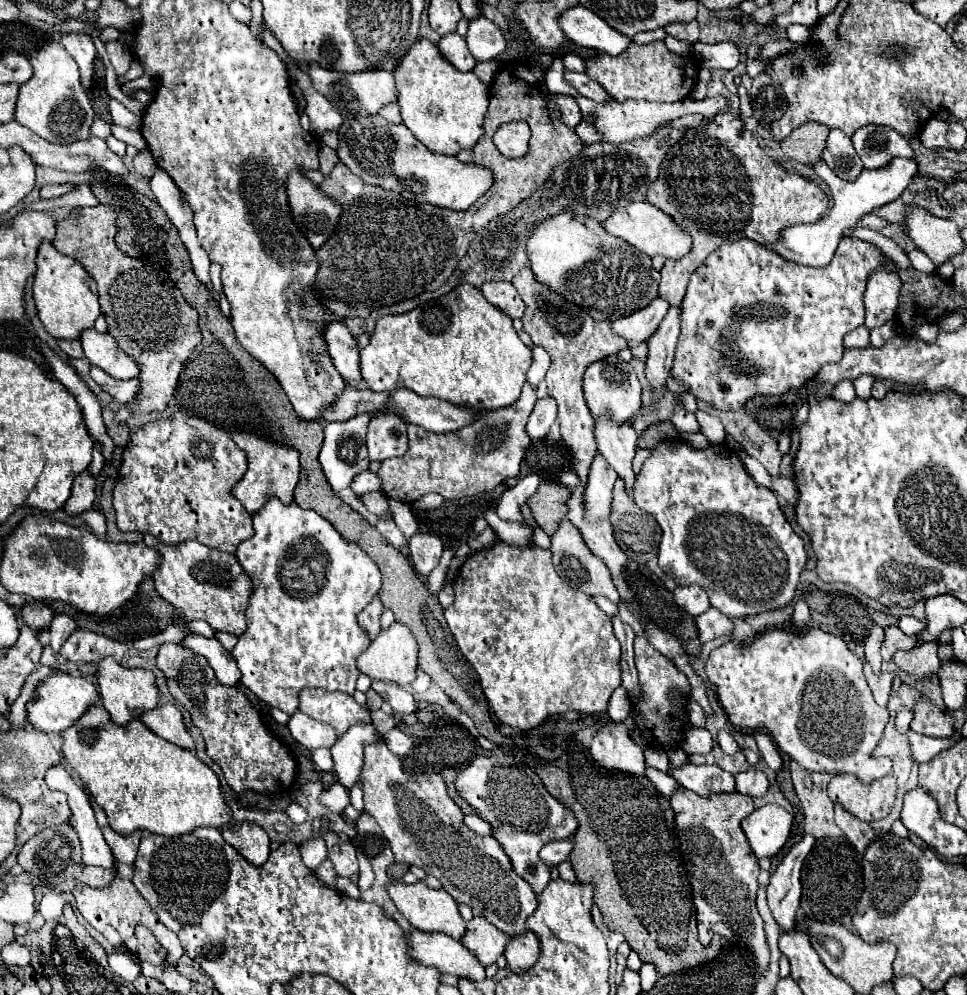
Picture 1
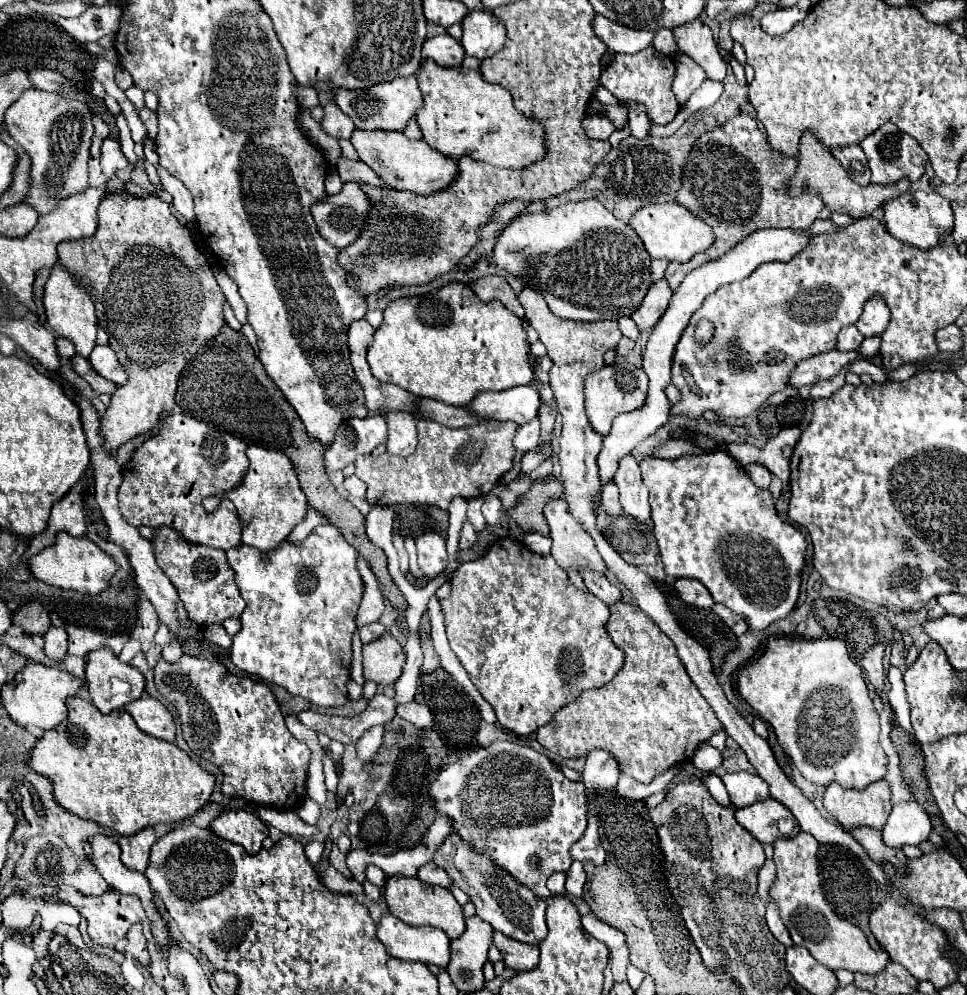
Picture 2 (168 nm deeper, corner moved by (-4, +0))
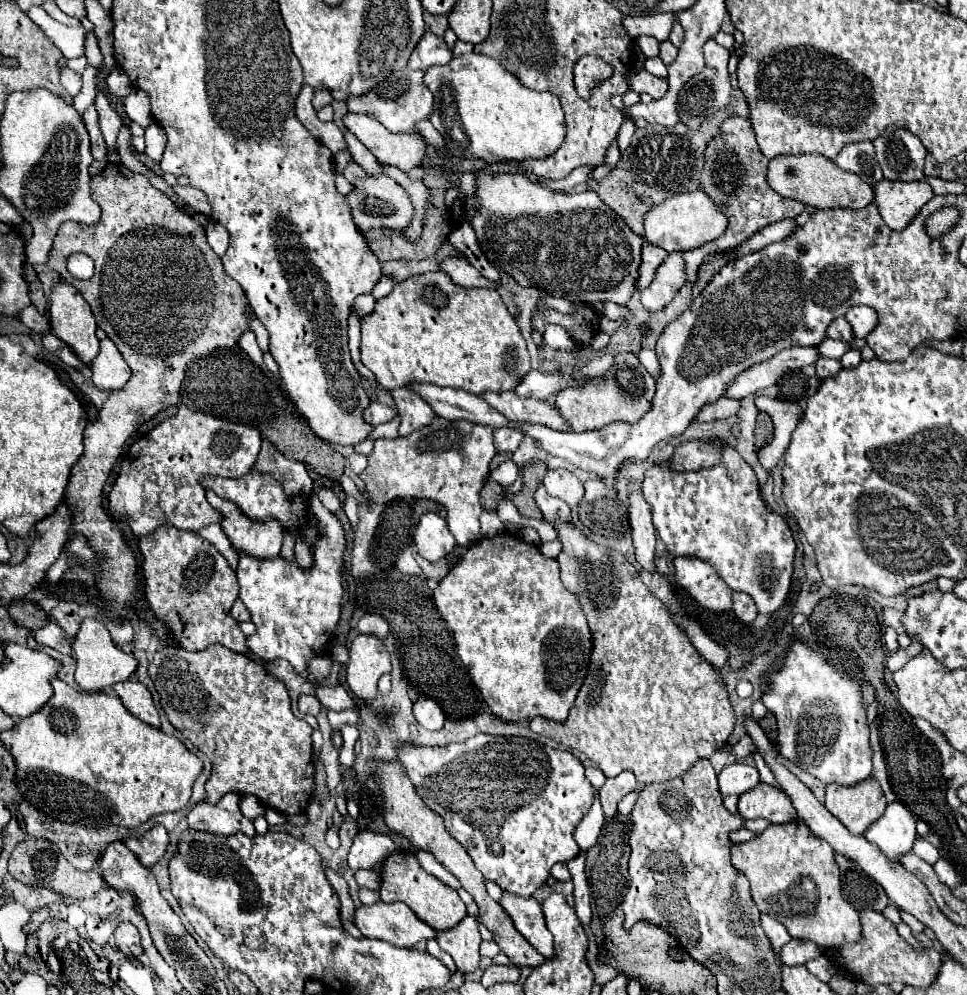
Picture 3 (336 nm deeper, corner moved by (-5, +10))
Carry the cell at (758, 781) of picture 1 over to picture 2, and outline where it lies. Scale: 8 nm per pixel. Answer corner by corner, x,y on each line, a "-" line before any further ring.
750,772
724,774
722,782
728,788
732,804
738,806
738,808
744,808
748,804
760,802
760,800
770,796
768,794
768,784
758,774
750,774

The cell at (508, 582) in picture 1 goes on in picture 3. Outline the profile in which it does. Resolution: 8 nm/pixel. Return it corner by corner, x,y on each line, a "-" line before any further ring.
515,534
481,538
433,590
433,602
455,640
455,650
469,670
473,684
497,718
507,722
543,716
565,722
587,674
591,632
579,600
559,580
559,564
545,558
537,546
521,542

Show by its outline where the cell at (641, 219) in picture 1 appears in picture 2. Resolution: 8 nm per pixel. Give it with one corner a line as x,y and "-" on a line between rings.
664,202
664,204
648,204
640,208
632,218
630,218
630,228
640,236
644,242
648,254
652,258
666,258
666,260
678,260
686,262
694,254
704,252
712,242
712,228
704,224
700,218
696,218
690,210
676,202

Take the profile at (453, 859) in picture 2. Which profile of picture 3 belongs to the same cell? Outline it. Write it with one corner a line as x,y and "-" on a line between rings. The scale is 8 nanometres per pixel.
503,894
501,906
507,910
507,914
513,918
513,924
517,930
535,946
537,952
541,952
545,958
555,956
553,936
545,926
541,904
533,898
517,898
513,894

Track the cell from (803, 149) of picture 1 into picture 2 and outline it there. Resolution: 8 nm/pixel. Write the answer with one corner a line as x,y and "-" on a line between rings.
804,132
804,136
800,136
800,152
798,152
798,170
792,178
792,184
796,188
800,186
808,186
816,192
822,194
824,204
840,214
848,214
854,218
860,216
870,216
884,200
888,200
888,196
900,196
902,192
910,190
910,180
900,180
896,184
888,184
888,186
876,186
870,184
866,188
858,186
854,180
850,180
850,176
844,172
844,168
840,166
840,162
832,156
830,148
824,148
824,144
820,144
820,140
816,140
816,136
812,136
812,132

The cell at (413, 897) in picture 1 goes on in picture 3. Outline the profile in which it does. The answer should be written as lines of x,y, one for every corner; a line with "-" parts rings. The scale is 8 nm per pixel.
393,852
381,868
381,900
383,902
403,902
407,904
423,922
427,922
435,930
449,930
457,926
465,918
465,904
461,902
459,894
445,886
435,876
427,874
421,864
417,862
415,854
409,852

